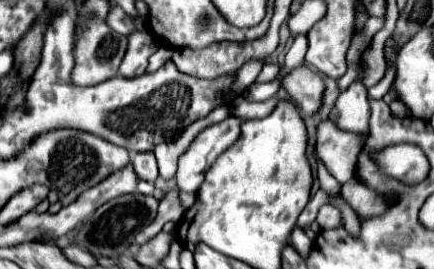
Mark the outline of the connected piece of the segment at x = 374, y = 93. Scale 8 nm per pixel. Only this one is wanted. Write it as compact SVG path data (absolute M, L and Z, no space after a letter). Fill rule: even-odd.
M388 68L388 72L386 72L386 76L376 84L376 86L372 86L370 90L368 90L368 94L370 94L370 98L376 98L376 100L380 100L388 90L390 90L390 84L392 84L392 78L394 78L394 72Z

